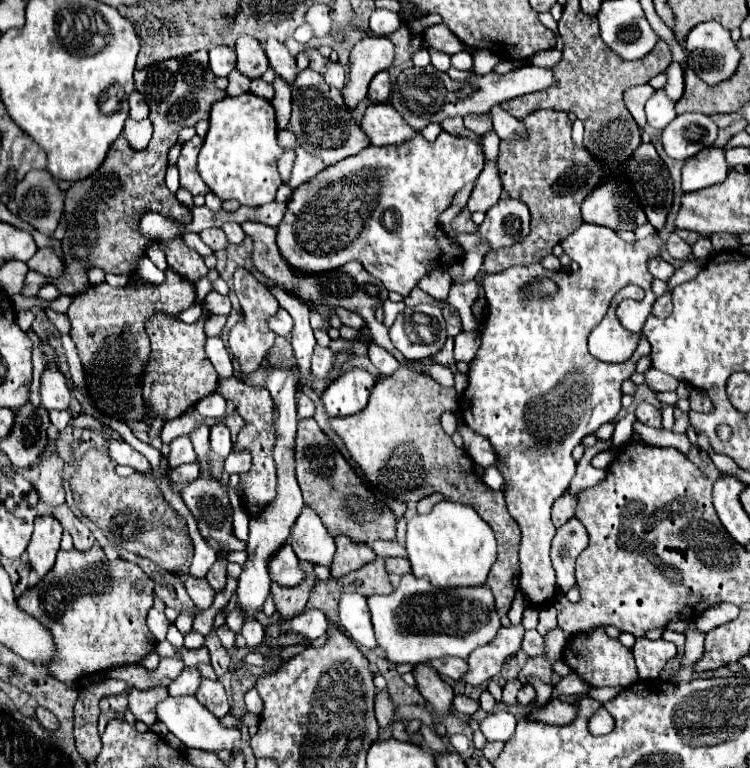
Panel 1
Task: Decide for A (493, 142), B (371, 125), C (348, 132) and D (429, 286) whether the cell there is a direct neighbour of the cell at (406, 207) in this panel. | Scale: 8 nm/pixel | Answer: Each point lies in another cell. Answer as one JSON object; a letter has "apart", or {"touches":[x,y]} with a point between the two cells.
{"A":{"touches":[483,152]},"B":{"touches":[393,143]},"C":{"touches":[347,157]},"D":{"touches":[429,272]}}

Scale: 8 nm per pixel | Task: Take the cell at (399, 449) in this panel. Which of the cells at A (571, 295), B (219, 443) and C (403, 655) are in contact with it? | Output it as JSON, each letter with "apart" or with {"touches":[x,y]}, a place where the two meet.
{"A":{"touches":[520,535]},"B":"apart","C":{"touches":[494,599]}}

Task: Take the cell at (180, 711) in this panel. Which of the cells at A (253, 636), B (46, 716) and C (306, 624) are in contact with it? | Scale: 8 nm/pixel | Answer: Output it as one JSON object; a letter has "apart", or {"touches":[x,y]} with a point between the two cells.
{"A":"apart","B":"apart","C":"apart"}

